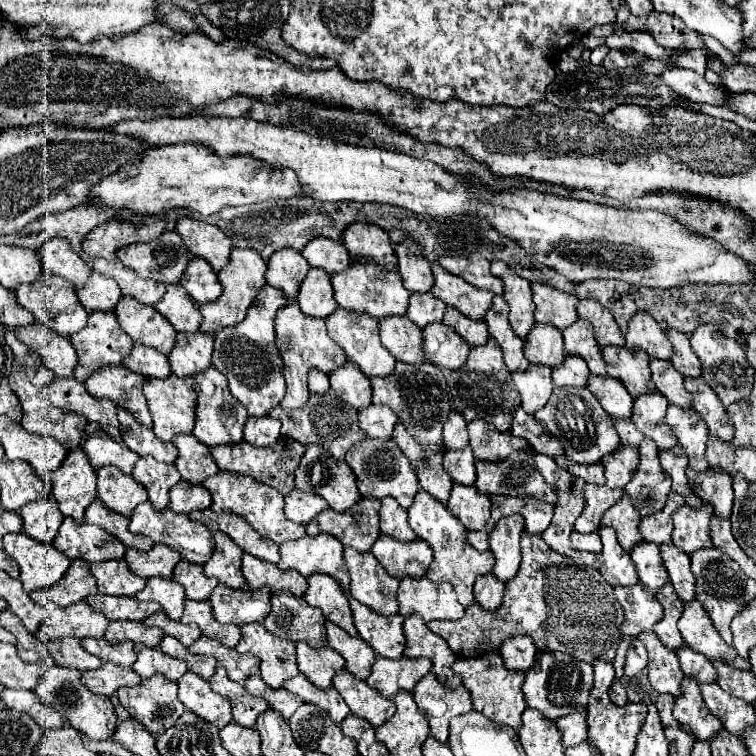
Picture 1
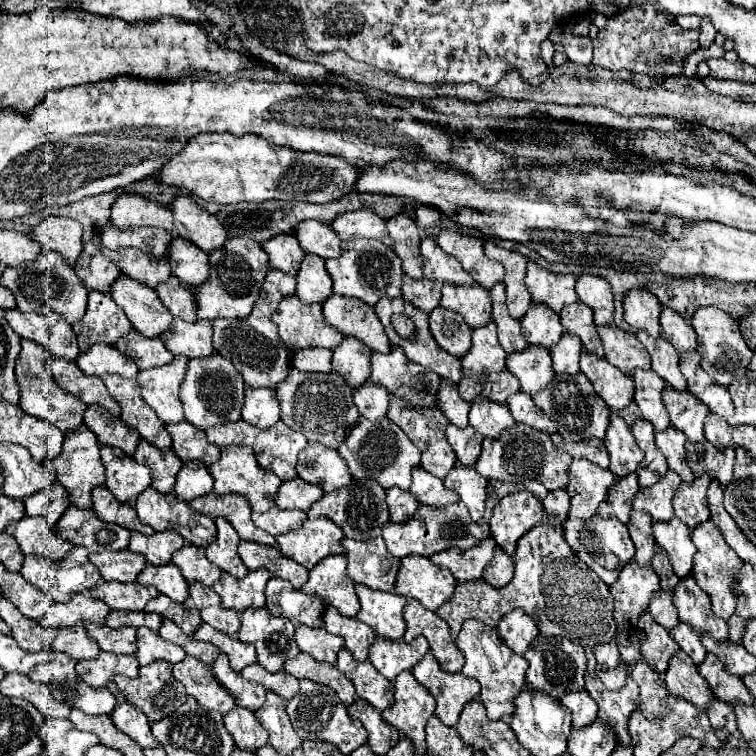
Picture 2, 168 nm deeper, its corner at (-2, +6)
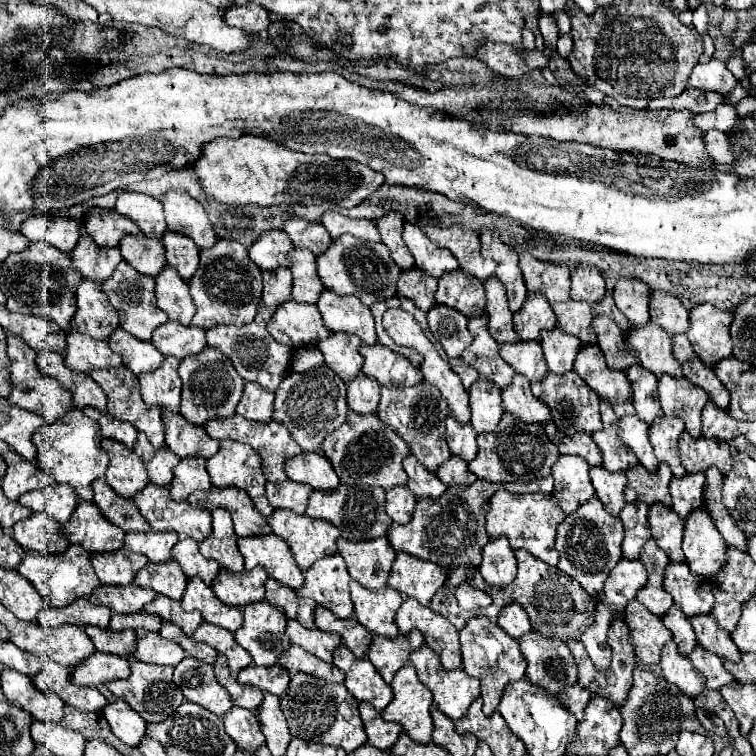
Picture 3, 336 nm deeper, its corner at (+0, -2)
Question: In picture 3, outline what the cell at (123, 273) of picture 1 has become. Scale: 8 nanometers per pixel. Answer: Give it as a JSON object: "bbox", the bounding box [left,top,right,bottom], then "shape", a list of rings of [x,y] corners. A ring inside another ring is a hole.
{"bbox":[119,235,165,277],"shape":[[[127,235],[125,239],[121,239],[119,249],[121,249],[123,261],[127,261],[141,275],[157,277],[165,267],[165,249],[157,239],[151,239],[151,237],[139,239],[139,237]]]}

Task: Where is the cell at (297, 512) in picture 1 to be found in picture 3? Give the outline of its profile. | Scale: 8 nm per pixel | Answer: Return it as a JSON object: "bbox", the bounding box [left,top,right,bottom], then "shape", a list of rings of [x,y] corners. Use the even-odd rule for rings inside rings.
{"bbox":[265,481,311,515],"shape":[[[283,481],[283,483],[267,483],[265,485],[265,495],[275,509],[289,509],[297,515],[305,513],[307,499],[311,495],[311,487],[303,483],[293,483],[293,481]]]}

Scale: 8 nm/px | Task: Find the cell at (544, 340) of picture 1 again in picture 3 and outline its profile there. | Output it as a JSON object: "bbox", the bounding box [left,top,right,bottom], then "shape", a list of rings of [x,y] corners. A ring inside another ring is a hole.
{"bbox":[513,295,555,341],"shape":[[[527,295],[523,307],[513,315],[513,325],[521,341],[539,341],[541,331],[551,331],[555,313],[543,295]]]}

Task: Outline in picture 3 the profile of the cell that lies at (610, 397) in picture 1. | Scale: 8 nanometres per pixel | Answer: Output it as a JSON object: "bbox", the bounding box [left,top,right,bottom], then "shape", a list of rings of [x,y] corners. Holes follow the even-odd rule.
{"bbox":[573,345,633,407],"shape":[[[583,345],[579,349],[573,371],[599,395],[601,401],[609,401],[613,407],[623,405],[633,395],[627,375],[609,369],[597,345]]]}

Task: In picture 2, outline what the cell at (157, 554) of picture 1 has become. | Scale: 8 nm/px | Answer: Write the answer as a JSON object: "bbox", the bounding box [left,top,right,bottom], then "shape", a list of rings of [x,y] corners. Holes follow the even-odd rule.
{"bbox":[129,529,185,565],"shape":[[[171,529],[153,535],[143,535],[139,531],[133,531],[129,547],[131,551],[145,555],[151,565],[167,565],[171,561],[173,551],[183,547],[183,543],[185,543],[183,537]]]}

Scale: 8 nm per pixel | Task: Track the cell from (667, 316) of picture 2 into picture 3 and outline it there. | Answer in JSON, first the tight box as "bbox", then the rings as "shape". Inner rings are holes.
{"bbox":[649,291,689,335],"shape":[[[651,291],[651,305],[649,305],[651,321],[663,327],[669,335],[681,335],[689,329],[689,313],[681,305],[681,301],[665,291]]]}

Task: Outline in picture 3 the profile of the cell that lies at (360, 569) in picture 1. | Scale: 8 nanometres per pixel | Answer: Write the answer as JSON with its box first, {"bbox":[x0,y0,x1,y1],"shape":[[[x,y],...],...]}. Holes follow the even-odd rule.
{"bbox":[337,537,395,591],"shape":[[[387,537],[363,543],[337,539],[337,549],[345,559],[353,581],[369,591],[383,591],[387,587],[389,571],[395,559],[395,549],[389,545]]]}

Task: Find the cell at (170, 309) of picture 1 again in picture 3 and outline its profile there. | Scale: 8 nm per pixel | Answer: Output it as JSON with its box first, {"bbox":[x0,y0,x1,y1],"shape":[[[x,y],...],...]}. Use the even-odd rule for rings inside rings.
{"bbox":[155,267,195,325],"shape":[[[165,267],[155,279],[157,307],[161,307],[171,321],[189,325],[195,315],[195,305],[189,295],[189,285],[183,281],[173,267]]]}

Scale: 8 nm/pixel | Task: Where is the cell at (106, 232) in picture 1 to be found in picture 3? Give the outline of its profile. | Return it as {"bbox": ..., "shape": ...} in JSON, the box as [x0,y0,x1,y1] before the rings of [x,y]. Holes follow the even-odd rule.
{"bbox":[115,193,167,239],"shape":[[[121,193],[115,203],[115,211],[133,219],[137,227],[153,239],[161,239],[161,235],[167,231],[165,215],[161,201],[143,195],[143,193]]]}

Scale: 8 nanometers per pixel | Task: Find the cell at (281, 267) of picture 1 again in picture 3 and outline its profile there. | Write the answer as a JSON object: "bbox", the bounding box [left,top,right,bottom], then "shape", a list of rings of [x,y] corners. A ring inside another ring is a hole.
{"bbox":[249,229,293,271],"shape":[[[275,229],[263,233],[251,247],[249,257],[265,271],[273,271],[277,267],[289,267],[289,255],[293,251],[291,239],[285,235],[285,231]]]}

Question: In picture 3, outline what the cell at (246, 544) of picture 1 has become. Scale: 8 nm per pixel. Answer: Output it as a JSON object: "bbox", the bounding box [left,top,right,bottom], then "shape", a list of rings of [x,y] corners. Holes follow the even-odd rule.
{"bbox":[187,487,271,537],"shape":[[[213,487],[209,493],[195,491],[193,495],[189,495],[187,501],[191,503],[191,507],[201,507],[205,511],[225,507],[233,517],[237,537],[257,537],[257,535],[271,533],[267,519],[261,517],[261,513],[257,513],[253,501],[241,489],[235,489],[235,487],[217,489],[217,487]]]}

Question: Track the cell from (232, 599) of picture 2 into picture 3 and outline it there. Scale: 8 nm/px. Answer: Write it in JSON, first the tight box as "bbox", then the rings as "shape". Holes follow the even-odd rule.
{"bbox":[211,567,267,607],"shape":[[[261,567],[243,571],[239,575],[231,575],[221,569],[211,589],[221,603],[229,607],[245,607],[249,603],[259,603],[265,599],[265,579],[267,571]]]}

